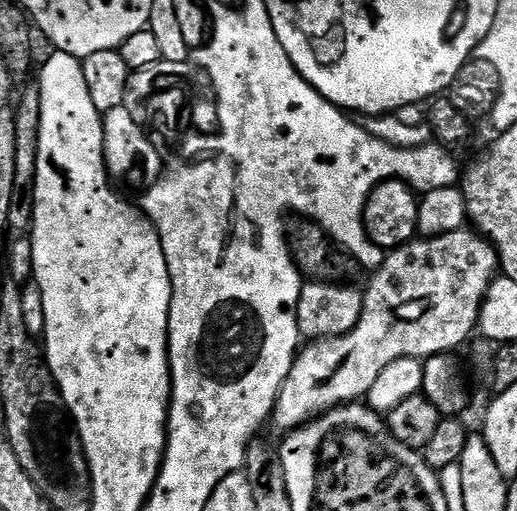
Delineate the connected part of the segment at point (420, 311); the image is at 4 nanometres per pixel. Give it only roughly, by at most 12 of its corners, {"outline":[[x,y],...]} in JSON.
{"outline":[[478,231],[384,255],[344,336],[296,355],[279,434],[362,401],[389,362],[472,339],[500,267]]}

